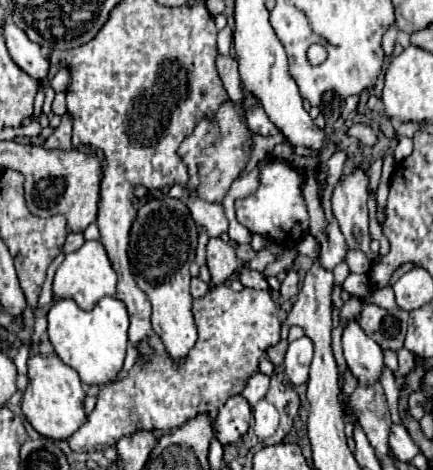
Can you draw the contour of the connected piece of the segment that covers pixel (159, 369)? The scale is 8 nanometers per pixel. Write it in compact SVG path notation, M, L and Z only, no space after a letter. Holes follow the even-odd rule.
M218 286L210 290L204 298L194 300L192 306L196 326L198 326L198 342L190 350L184 364L176 364L164 354L162 340L154 334L150 338L150 346L156 350L156 356L150 362L136 360L130 374L120 380L104 386L98 394L96 408L88 414L88 422L68 438L68 444L74 452L94 452L94 450L106 450L114 446L122 436L132 434L134 430L146 428L146 430L172 430L176 426L182 426L184 422L196 418L198 414L210 414L220 410L230 396L236 396L242 392L246 380L250 374L258 370L258 360L264 356L266 348L270 344L276 344L280 340L280 316L278 306L272 300L268 290L256 290L256 288L244 288L240 292L234 292L230 286ZM244 322L246 328L254 328L262 336L244 336Z

